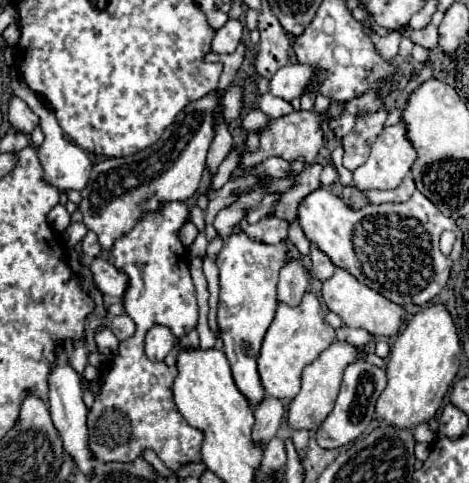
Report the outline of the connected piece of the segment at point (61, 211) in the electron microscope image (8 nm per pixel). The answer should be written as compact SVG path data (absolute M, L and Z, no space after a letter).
M62 205L54 207L54 211L50 211L50 225L52 225L56 231L64 233L66 227L70 225L70 213L68 213Z

